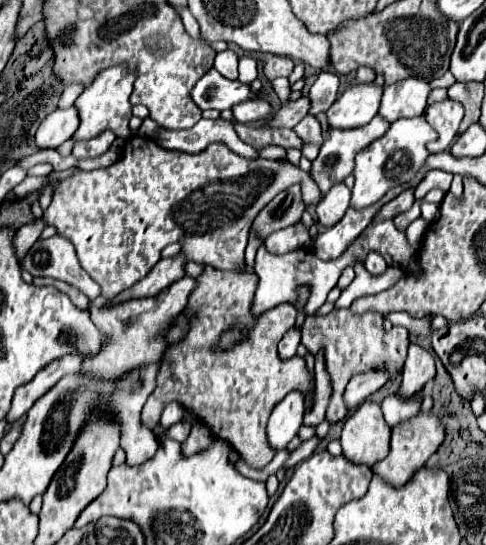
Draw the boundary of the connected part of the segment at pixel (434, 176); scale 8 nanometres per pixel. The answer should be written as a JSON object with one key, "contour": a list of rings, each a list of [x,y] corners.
{"contour":[[[430,170],[415,189],[415,200],[419,200],[432,188],[440,188],[447,192],[450,189],[453,174],[442,170]]]}

